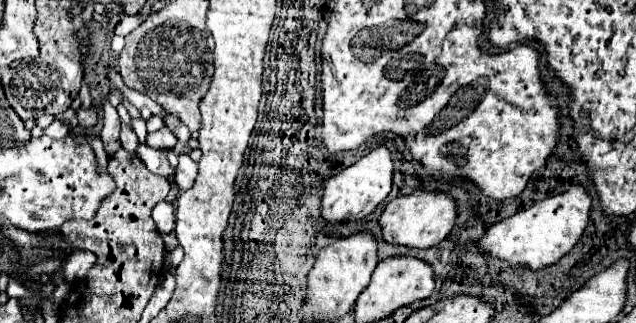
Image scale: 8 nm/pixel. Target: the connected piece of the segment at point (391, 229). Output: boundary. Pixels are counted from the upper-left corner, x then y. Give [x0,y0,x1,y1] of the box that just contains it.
[378,191,456,249]

